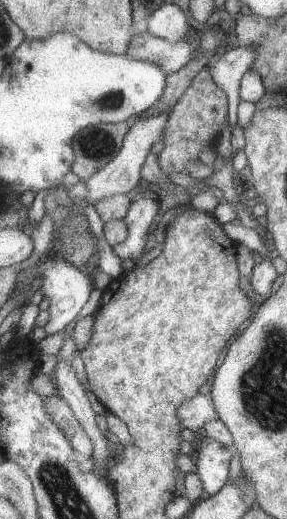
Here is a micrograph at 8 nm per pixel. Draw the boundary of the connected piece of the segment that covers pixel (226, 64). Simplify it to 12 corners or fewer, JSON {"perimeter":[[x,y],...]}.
{"perimeter":[[234,44],[209,64],[229,96],[232,125],[238,122],[242,78],[254,47]]}

